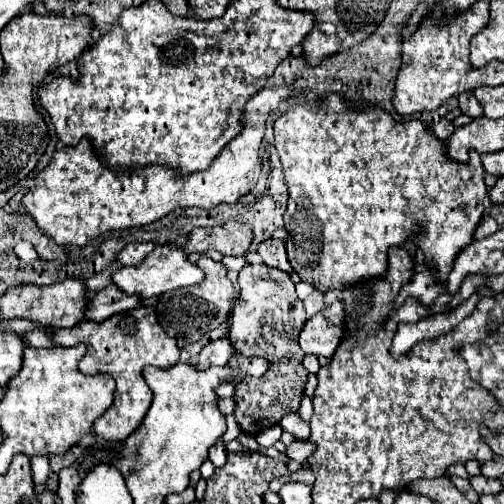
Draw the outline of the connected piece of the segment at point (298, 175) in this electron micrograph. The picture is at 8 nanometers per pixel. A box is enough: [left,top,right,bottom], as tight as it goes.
[274,94,486,290]

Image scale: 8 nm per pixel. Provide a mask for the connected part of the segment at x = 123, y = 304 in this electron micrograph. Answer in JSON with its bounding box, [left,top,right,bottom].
[86,284,140,322]

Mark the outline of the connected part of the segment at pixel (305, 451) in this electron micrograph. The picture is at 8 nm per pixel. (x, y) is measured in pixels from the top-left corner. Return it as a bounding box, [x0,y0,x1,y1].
[286,440,314,462]

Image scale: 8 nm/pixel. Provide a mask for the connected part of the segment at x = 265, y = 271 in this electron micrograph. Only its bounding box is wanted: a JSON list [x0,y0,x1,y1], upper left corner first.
[230,264,308,436]

